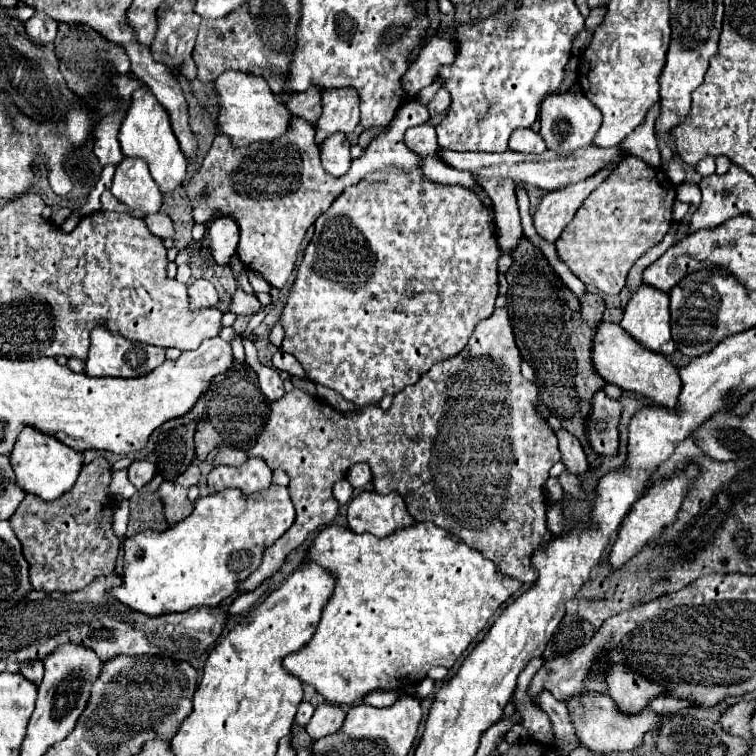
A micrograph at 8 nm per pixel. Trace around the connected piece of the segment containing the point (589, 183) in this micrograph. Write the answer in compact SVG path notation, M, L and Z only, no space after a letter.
M609 165L609 169L603 169L601 173L595 173L593 177L585 179L583 183L575 183L575 185L567 185L561 187L557 191L547 193L537 211L535 211L535 219L533 225L537 229L537 233L549 241L555 243L557 237L561 235L561 231L567 227L567 223L575 217L577 209L583 205L583 201L591 195L591 191L595 191L597 185L601 185L605 181L605 177L615 169L617 165Z

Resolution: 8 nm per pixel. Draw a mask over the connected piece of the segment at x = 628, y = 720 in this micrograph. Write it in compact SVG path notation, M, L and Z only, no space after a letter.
M571 697L567 705L577 729L577 737L593 755L603 755L609 751L633 751L643 745L647 733L657 733L661 727L661 715L653 709L645 707L641 713L629 715L619 711L615 701L609 697Z

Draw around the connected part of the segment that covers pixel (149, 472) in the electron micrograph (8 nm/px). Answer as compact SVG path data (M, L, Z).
M133 461L127 469L129 473L129 481L141 489L143 485L147 485L151 481L151 477L155 475L155 465L151 461Z

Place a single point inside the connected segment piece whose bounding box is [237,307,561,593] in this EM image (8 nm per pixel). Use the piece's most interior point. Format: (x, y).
(479, 471)

